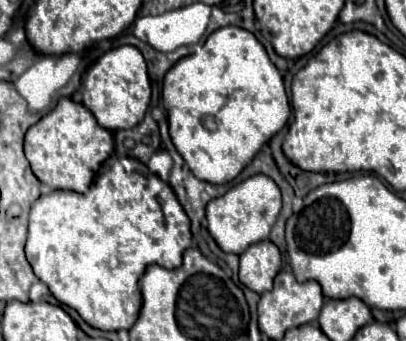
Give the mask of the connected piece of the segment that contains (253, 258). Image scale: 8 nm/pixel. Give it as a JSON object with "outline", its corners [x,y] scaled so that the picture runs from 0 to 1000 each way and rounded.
{"outline":[[[663,701],[618,718],[594,742],[589,824],[628,859],[653,859],[672,842],[672,818],[692,783],[692,742]]]}

